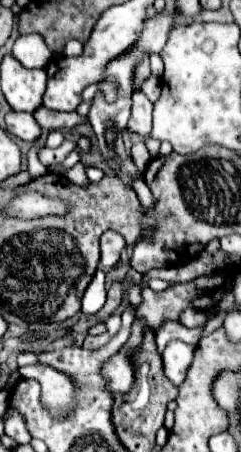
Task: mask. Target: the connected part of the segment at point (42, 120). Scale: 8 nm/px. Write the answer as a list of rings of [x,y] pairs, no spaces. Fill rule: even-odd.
[[[37,108],[37,112],[33,112],[37,124],[43,130],[63,130],[63,128],[73,128],[81,122],[85,122],[87,118],[81,118],[77,112],[51,112],[47,108]]]

